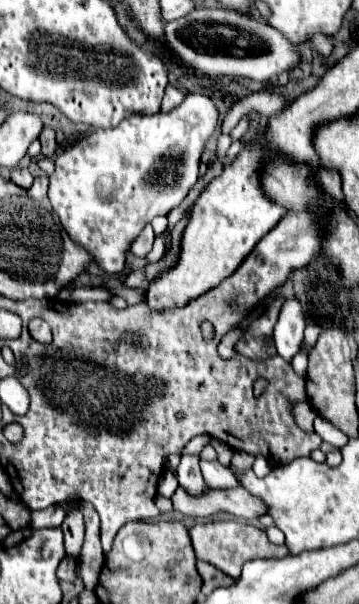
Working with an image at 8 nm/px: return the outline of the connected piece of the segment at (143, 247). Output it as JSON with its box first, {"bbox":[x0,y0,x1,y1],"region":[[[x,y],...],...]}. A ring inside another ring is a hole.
{"bbox":[130,224,154,256],"region":[[[146,224],[144,226],[144,230],[142,230],[142,234],[132,242],[132,248],[130,248],[130,252],[132,254],[136,254],[136,256],[148,256],[150,254],[150,250],[152,250],[152,244],[154,244],[154,230],[152,230],[152,226],[150,224]]]}

